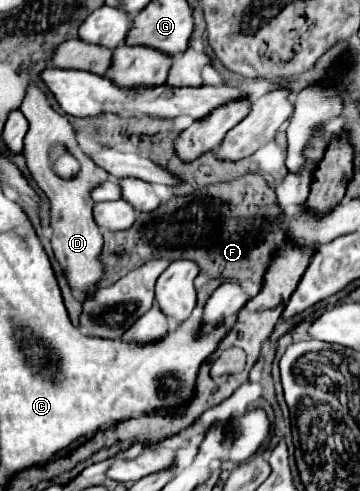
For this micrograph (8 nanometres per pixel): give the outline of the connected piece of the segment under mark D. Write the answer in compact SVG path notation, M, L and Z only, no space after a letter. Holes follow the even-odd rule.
M32 83L28 87L26 99L24 99L20 111L24 113L24 117L28 119L28 125L30 125L28 133L24 137L24 151L22 151L24 159L26 159L26 167L30 171L32 181L36 183L36 187L50 201L50 227L52 227L54 255L56 255L58 263L66 269L66 277L68 277L70 287L80 289L86 295L90 295L94 291L94 285L102 277L102 263L98 261L98 255L102 249L102 233L92 219L94 201L90 199L88 193L98 183L104 183L106 179L110 179L110 175L104 169L96 167L92 163L92 159L88 159L82 153L82 149L76 145L74 133L66 131L66 119L48 105L44 91L36 83ZM60 145L66 145L66 151L70 155L74 155L80 163L80 171L74 179L62 179L52 171L50 149L60 147Z

